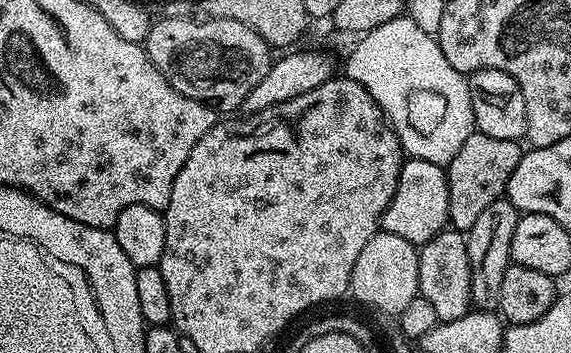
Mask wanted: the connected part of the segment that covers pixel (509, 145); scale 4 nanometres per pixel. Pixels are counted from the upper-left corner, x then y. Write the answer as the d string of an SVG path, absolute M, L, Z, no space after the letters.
M478 131L470 133L461 143L461 151L453 155L453 159L445 168L447 170L447 186L449 187L450 228L466 231L477 223L477 218L488 208L489 203L500 200L506 194L509 175L523 158L525 149L518 141L509 139L492 139L489 135Z

